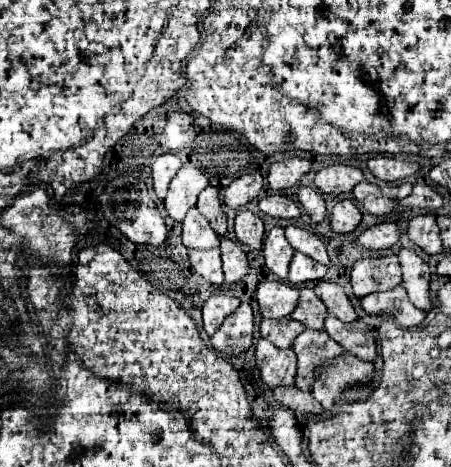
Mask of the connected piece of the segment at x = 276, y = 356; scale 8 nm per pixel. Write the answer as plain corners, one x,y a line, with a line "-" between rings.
260,338
256,344
256,366
262,380
274,388
280,384
294,384
296,354
292,348
280,350
272,342

